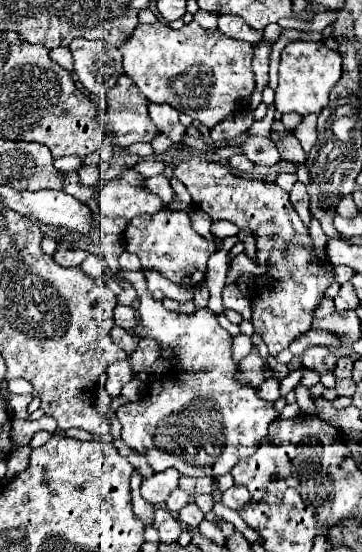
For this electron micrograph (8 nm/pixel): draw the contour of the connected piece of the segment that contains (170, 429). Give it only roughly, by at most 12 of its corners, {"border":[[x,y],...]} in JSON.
{"border":[[142,271],[134,337],[180,367],[116,411],[158,473],[230,473],[278,417],[240,385],[210,309],[168,311]]}

